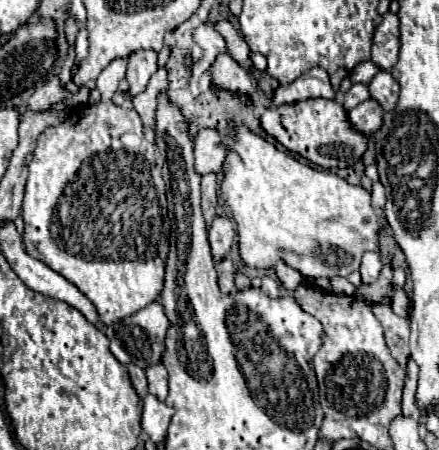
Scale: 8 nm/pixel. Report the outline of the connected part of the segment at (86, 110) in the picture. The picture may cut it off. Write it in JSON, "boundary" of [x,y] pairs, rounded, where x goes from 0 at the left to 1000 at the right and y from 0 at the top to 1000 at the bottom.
{"boundary":[[[273,127],[232,153],[219,176],[219,193],[232,207],[228,229],[164,238],[159,247],[169,251],[159,251],[141,278],[91,296],[77,349],[64,367],[50,456],[59,562],[169,629],[219,678],[237,722],[296,704],[360,664],[374,638],[374,593],[387,549],[374,398],[355,371],[351,318],[328,304],[323,269],[310,247],[255,229],[255,207],[269,202],[269,184],[287,171],[287,144],[292,127]]]}

